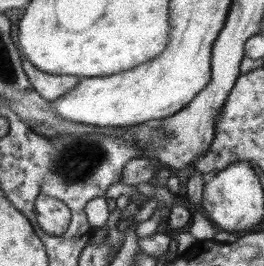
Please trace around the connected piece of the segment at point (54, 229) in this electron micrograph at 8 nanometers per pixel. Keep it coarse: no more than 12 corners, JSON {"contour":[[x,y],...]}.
{"contour":[[52,195],[34,201],[35,225],[61,236],[72,221],[62,200]]}

